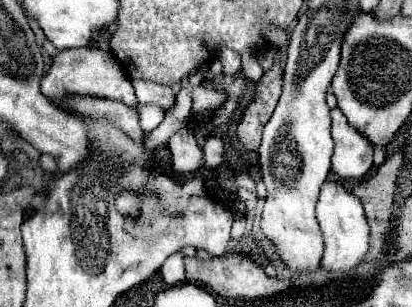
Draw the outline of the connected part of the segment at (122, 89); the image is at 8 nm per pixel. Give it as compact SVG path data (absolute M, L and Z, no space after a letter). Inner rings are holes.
M82 47L82 49L64 49L64 51L58 51L52 59L52 65L50 65L50 71L44 75L42 79L42 93L54 101L56 105L64 101L66 93L72 95L72 93L80 93L80 95L94 95L94 97L108 97L108 99L116 99L116 101L122 101L126 105L132 105L138 109L138 115L140 115L140 125L142 129L148 133L152 131L154 127L158 127L164 119L164 109L156 107L156 105L140 105L136 95L134 95L134 89L132 89L132 83L126 75L126 71L122 69L122 63L114 57L112 51L104 51L104 49L98 49L98 47Z

